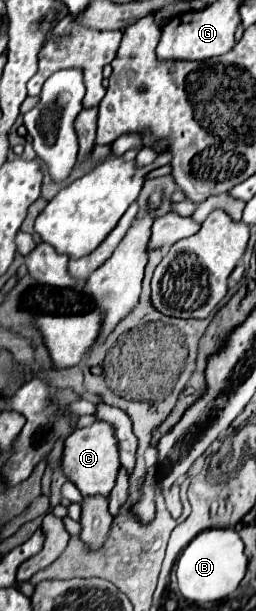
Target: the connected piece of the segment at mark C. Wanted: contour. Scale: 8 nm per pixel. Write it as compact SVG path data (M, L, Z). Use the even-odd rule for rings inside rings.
M96 421L92 427L74 429L66 441L64 441L64 457L62 457L62 473L68 481L72 481L82 495L110 495L110 489L114 487L116 473L120 469L118 449L116 449L116 437L114 429L104 423Z

